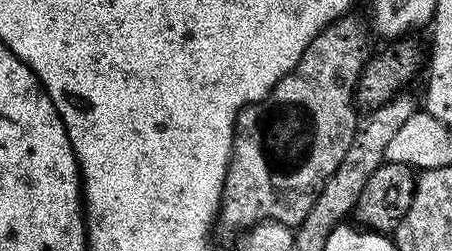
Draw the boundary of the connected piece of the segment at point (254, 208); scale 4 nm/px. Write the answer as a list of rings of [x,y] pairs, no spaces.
[[[352,17],[338,18],[324,27],[321,34],[310,40],[302,60],[298,60],[294,69],[274,84],[268,97],[263,102],[245,106],[236,117],[232,159],[228,162],[228,175],[224,178],[224,192],[218,211],[219,229],[221,226],[226,233],[239,235],[258,222],[269,220],[292,228],[299,226],[306,212],[310,212],[325,180],[335,172],[338,164],[342,164],[342,156],[346,156],[356,135],[358,107],[354,101],[354,88],[369,53],[364,26]]]

